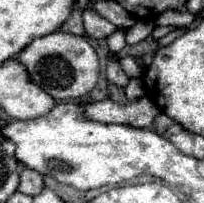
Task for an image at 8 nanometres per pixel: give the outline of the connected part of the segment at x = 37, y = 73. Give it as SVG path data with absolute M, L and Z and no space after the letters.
M63 31L49 33L35 39L19 53L19 61L27 67L33 83L41 85L55 99L77 99L85 97L97 85L99 59L87 37L69 35Z

